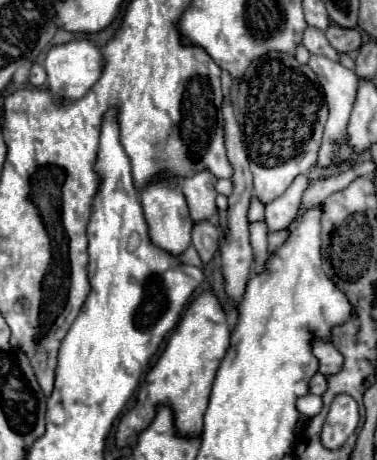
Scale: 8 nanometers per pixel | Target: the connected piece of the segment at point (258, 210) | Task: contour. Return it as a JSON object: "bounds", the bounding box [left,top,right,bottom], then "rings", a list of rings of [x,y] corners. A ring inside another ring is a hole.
{"bounds":[247,196,264,223],"rings":[[[253,196],[247,214],[248,221],[251,223],[264,220],[264,210],[264,204],[257,197]]]}

